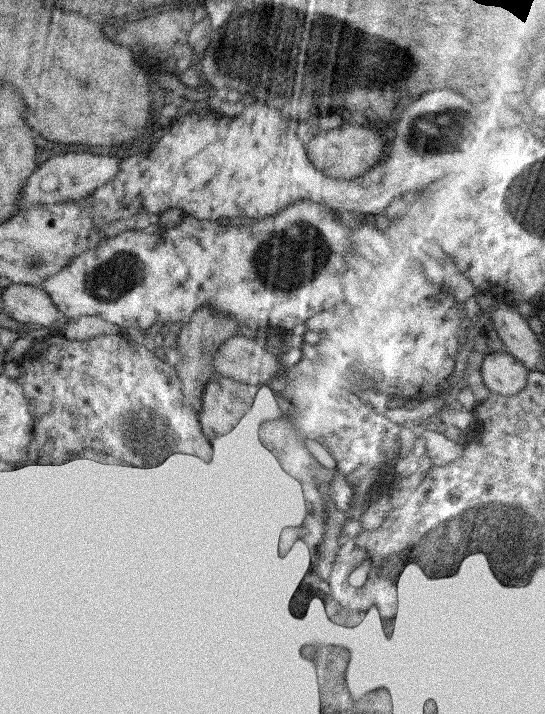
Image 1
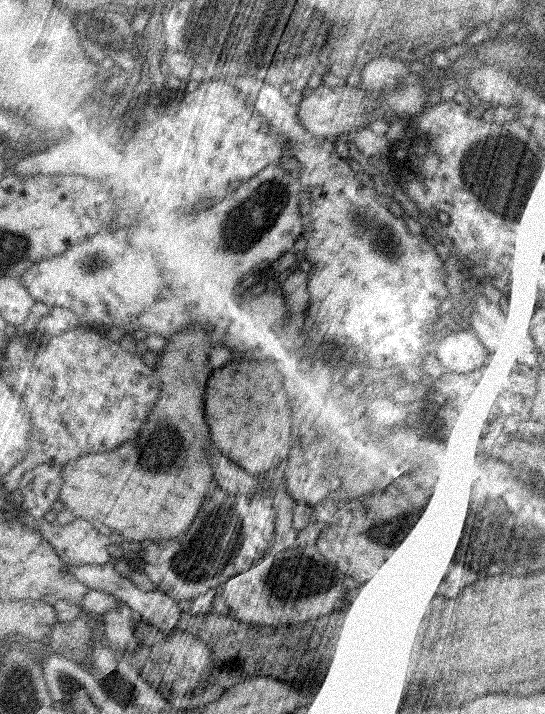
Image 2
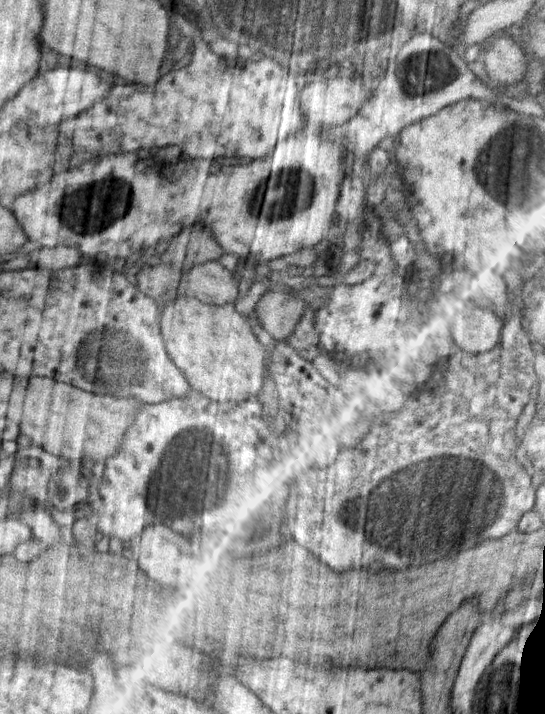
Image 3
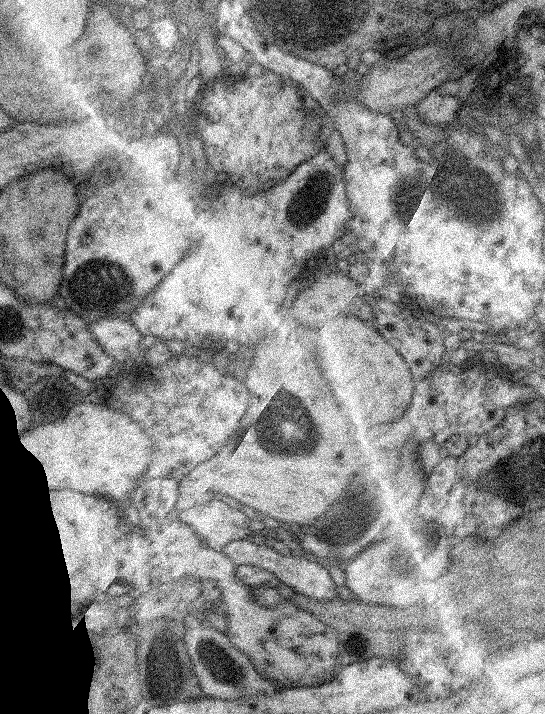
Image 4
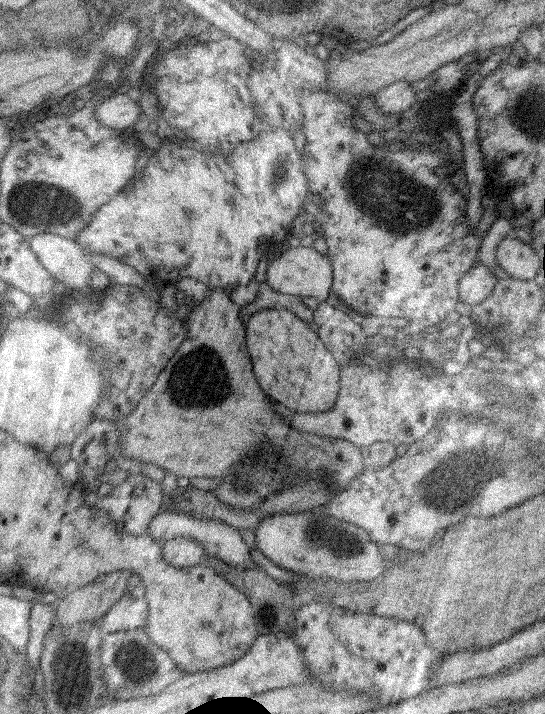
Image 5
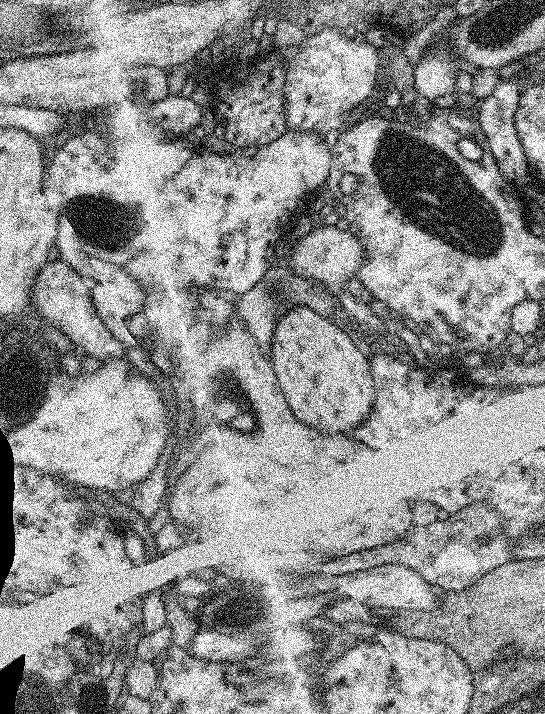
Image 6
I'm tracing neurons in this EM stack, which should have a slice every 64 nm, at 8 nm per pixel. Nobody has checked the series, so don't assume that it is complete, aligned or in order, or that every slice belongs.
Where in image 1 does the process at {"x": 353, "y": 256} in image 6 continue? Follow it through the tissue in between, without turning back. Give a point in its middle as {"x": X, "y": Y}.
{"x": 244, "y": 361}

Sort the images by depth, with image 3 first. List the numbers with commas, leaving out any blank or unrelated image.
3, 1, 2, 4, 5, 6

